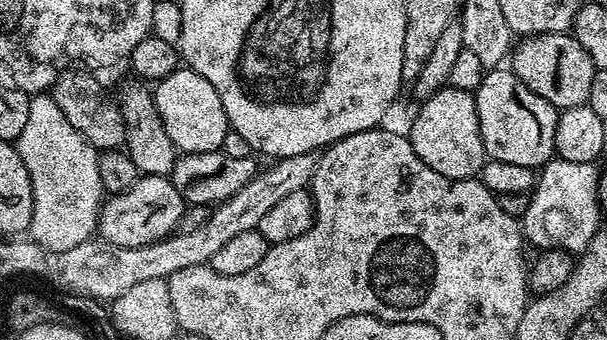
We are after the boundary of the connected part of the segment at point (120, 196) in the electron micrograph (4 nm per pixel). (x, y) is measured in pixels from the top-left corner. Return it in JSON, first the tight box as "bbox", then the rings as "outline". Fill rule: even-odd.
{"bbox":[96,175,187,248],"outline":[[[141,175],[129,189],[114,192],[102,204],[97,214],[96,232],[103,242],[125,248],[141,248],[167,237],[175,229],[173,227],[182,222],[186,208],[187,202],[168,176]]]}

